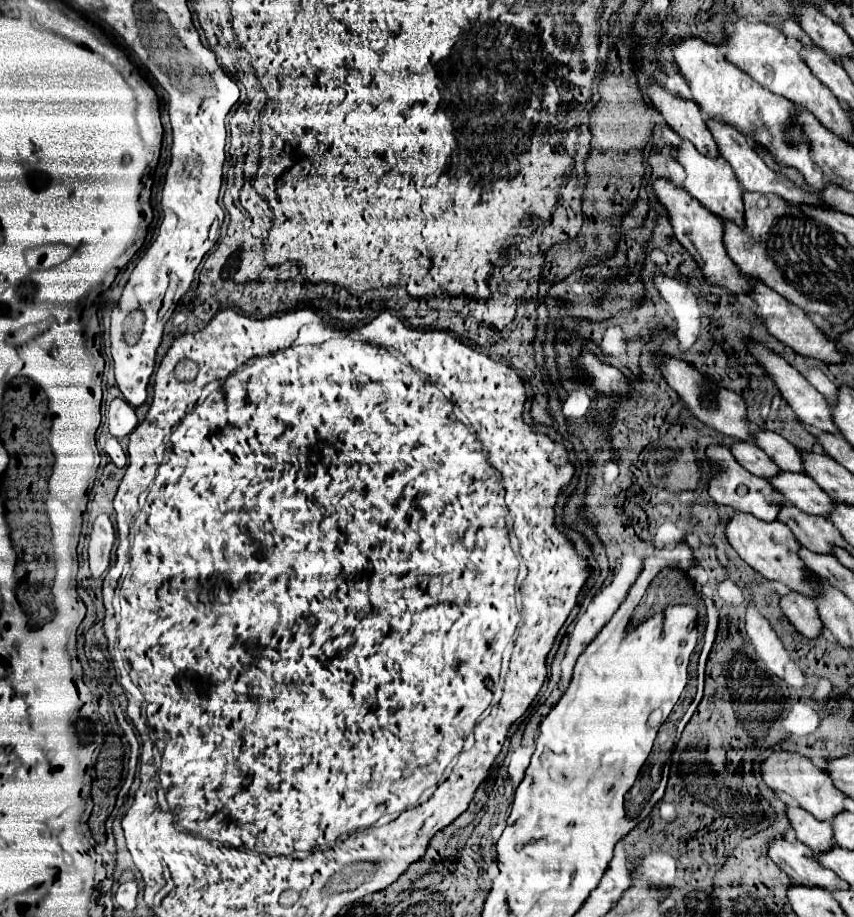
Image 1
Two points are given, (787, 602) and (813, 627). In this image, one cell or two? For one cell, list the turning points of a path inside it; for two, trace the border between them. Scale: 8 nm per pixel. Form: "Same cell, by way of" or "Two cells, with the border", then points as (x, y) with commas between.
Same cell, by way of (798, 618)

